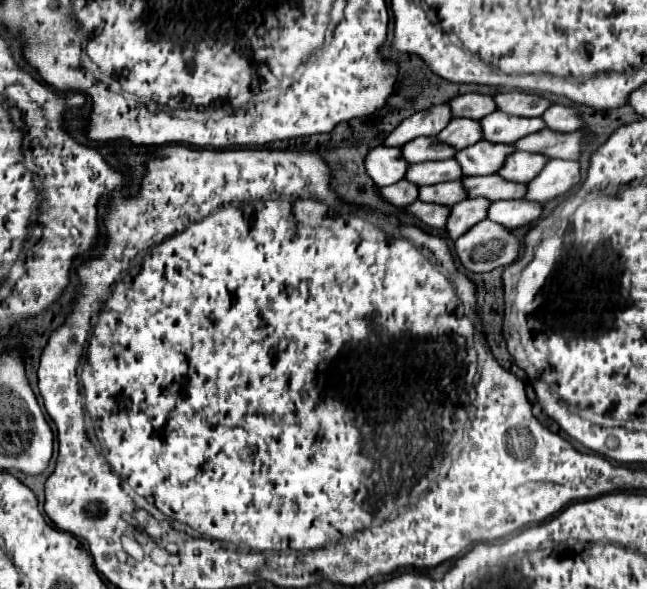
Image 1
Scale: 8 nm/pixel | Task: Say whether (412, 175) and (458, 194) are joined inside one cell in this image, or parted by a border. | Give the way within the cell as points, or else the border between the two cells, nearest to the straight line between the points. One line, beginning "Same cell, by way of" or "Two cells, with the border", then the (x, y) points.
Two cells, with the border (418, 187), (433, 184), (442, 184), (443, 182), (450, 182), (453, 180), (461, 179)

